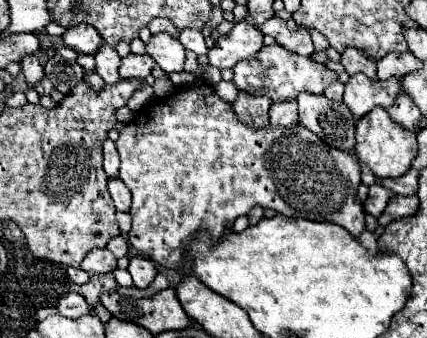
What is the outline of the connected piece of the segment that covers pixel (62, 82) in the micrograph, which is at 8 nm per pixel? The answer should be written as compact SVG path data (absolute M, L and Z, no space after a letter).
M58 55L44 63L44 73L60 93L70 93L84 77L84 69L76 61L66 61Z

